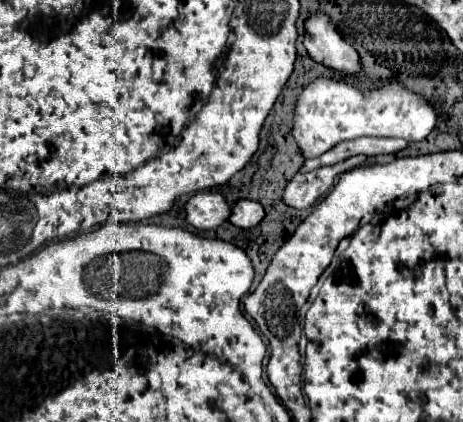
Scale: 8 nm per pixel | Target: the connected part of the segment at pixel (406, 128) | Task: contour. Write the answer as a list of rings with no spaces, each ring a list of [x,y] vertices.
[[[318,78],[304,88],[296,102],[296,118],[292,136],[304,158],[314,158],[344,140],[360,136],[390,136],[408,142],[424,140],[436,124],[434,108],[418,94],[396,82],[384,82],[378,88],[364,90],[358,84]]]

